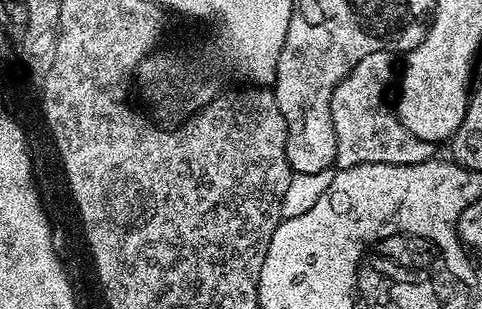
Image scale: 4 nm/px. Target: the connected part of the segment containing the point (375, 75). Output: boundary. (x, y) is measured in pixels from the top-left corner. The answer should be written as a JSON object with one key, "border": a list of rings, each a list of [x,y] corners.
{"border":[[[386,52],[366,54],[358,66],[354,66],[338,82],[330,102],[330,114],[334,126],[337,169],[353,168],[363,164],[417,164],[433,159],[433,141],[410,134],[400,124],[395,111],[384,101],[388,87],[393,87],[393,57]]]}

